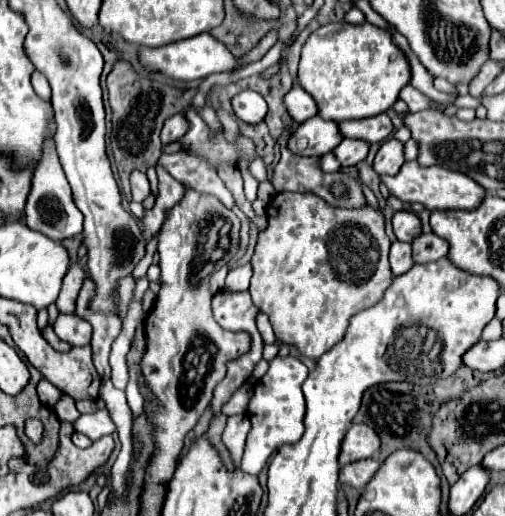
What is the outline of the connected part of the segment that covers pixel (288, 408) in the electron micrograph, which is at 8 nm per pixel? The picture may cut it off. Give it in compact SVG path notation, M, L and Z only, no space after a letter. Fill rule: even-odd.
M274 357L270 361L268 373L254 385L254 395L248 403L248 419L250 431L244 445L244 457L240 469L248 475L258 475L266 465L268 457L286 443L296 443L304 433L304 413L306 403L302 395L302 383L308 377L308 367L296 357Z

